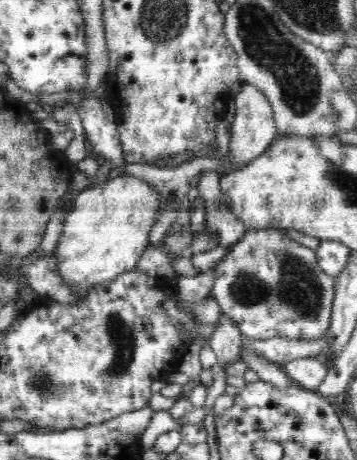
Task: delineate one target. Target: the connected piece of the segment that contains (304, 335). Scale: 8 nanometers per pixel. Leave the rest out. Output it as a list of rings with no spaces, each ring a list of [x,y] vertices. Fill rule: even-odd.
[[[251,228],[229,247],[227,256],[223,256],[223,260],[217,263],[211,296],[219,303],[222,314],[228,316],[247,339],[269,340],[273,337],[285,337],[317,340],[326,336],[331,324],[335,280],[335,277],[321,271],[316,250],[286,237],[277,228]]]

